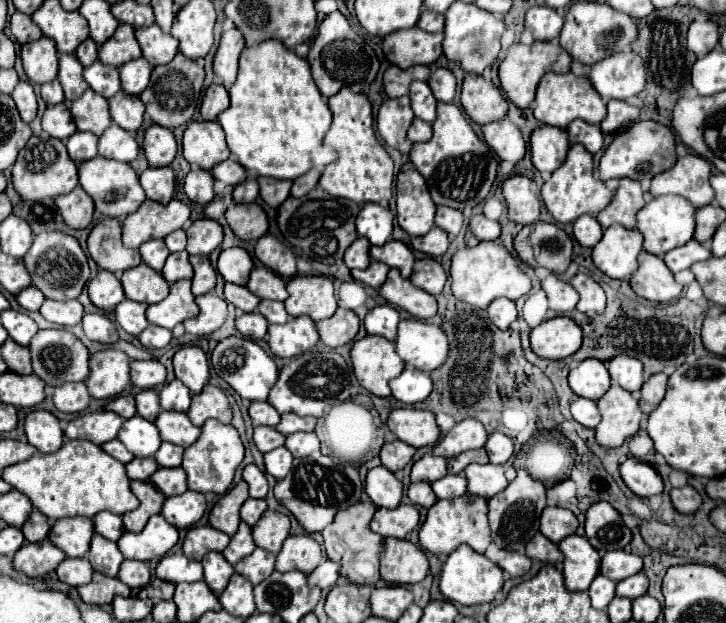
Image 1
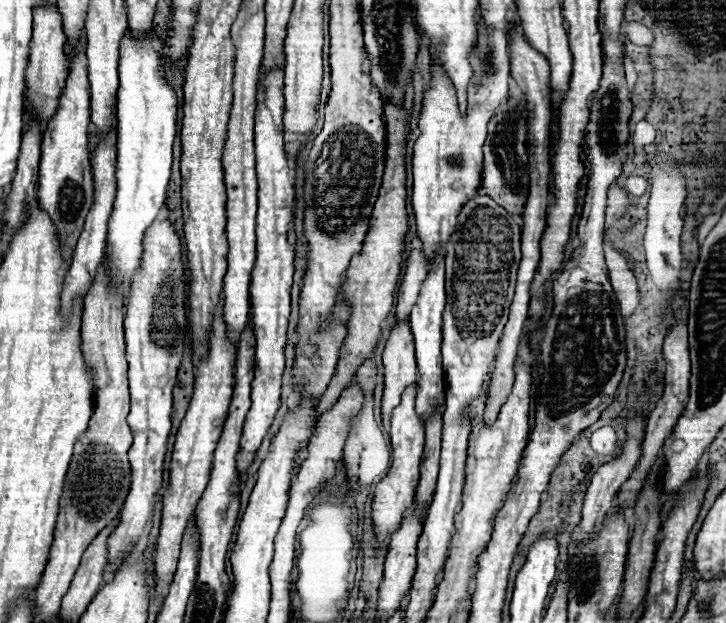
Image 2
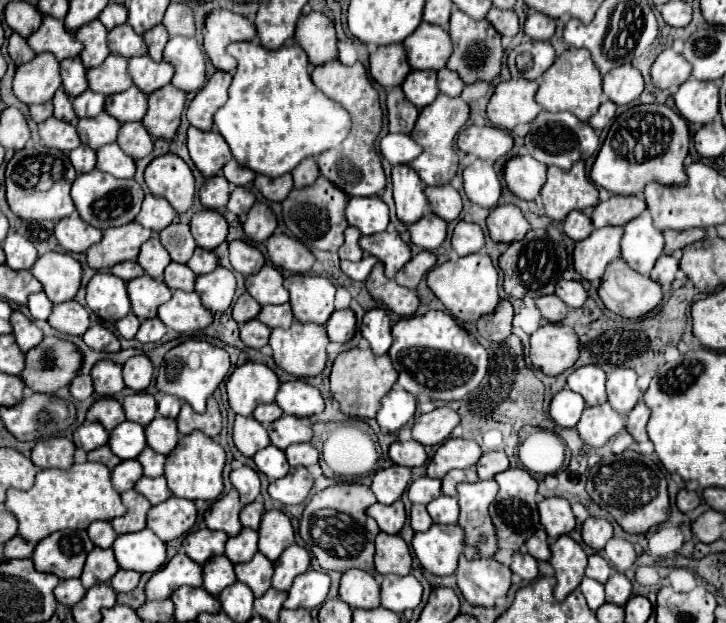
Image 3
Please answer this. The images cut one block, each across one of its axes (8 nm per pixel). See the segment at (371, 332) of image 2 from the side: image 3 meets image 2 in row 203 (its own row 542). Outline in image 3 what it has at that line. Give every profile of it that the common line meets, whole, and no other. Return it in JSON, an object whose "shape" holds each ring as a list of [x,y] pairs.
{"shape":[[[380,532],[376,538],[374,566],[380,574],[406,576],[412,568],[412,556],[408,544],[400,536],[390,536]]]}

